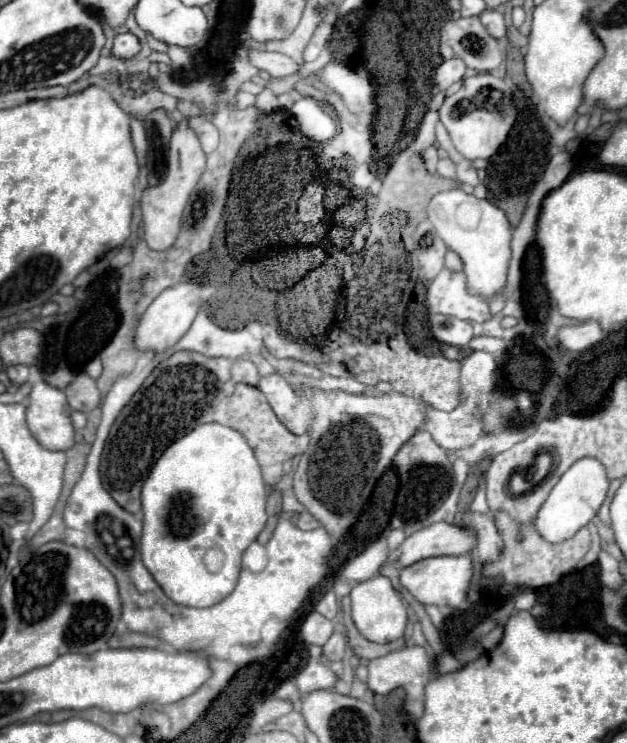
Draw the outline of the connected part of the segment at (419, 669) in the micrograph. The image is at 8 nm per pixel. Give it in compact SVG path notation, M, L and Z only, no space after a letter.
M403 647L399 651L391 651L385 657L369 661L369 689L377 695L389 695L397 687L407 691L405 709L413 719L423 715L423 701L425 701L425 685L429 681L429 657L423 647Z

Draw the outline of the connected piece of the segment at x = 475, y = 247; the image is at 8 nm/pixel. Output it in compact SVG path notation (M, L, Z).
M451 189L437 193L431 199L427 217L437 229L437 235L445 241L445 245L461 257L465 265L463 273L467 277L467 291L479 295L485 301L505 291L511 261L511 235L513 235L505 211L501 211L487 199L477 199L461 189Z

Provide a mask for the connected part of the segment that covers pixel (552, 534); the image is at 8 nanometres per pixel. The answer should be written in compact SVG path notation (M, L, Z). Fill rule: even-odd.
M583 457L577 463L571 465L571 469L559 479L559 483L553 487L551 495L543 503L541 511L537 513L535 527L543 535L543 539L551 543L559 543L575 535L583 525L587 525L603 505L609 491L609 477L605 471L605 465L593 457Z

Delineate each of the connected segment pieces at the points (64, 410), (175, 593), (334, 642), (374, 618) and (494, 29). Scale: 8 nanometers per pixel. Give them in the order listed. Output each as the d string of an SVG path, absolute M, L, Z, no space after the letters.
M41 381L33 385L27 407L27 425L33 437L51 451L67 451L73 447L71 407L65 393Z
M199 425L167 447L141 491L141 557L171 601L183 607L211 607L235 589L243 551L267 523L265 495L267 487L255 453L231 427Z
M333 633L331 639L325 643L323 653L329 661L341 661L345 657L345 649L347 649L347 639L343 633Z
M383 575L363 581L351 591L351 615L359 633L373 643L391 643L405 635L407 627L407 609L401 603L399 593L391 587L391 581Z
M489 9L481 13L481 23L483 27L495 37L503 39L507 35L507 25L505 25L505 15L499 9Z

